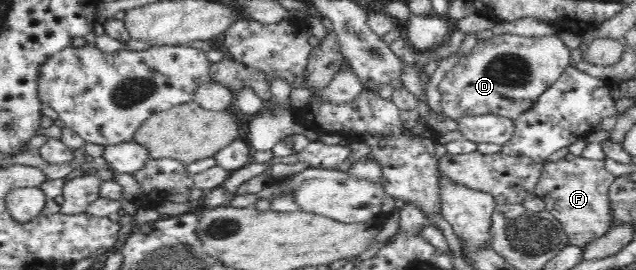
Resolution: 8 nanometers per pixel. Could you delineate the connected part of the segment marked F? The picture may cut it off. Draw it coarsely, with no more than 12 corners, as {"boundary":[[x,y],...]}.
{"boundary":[[604,160],[546,161],[535,195],[570,244],[613,226]]}

